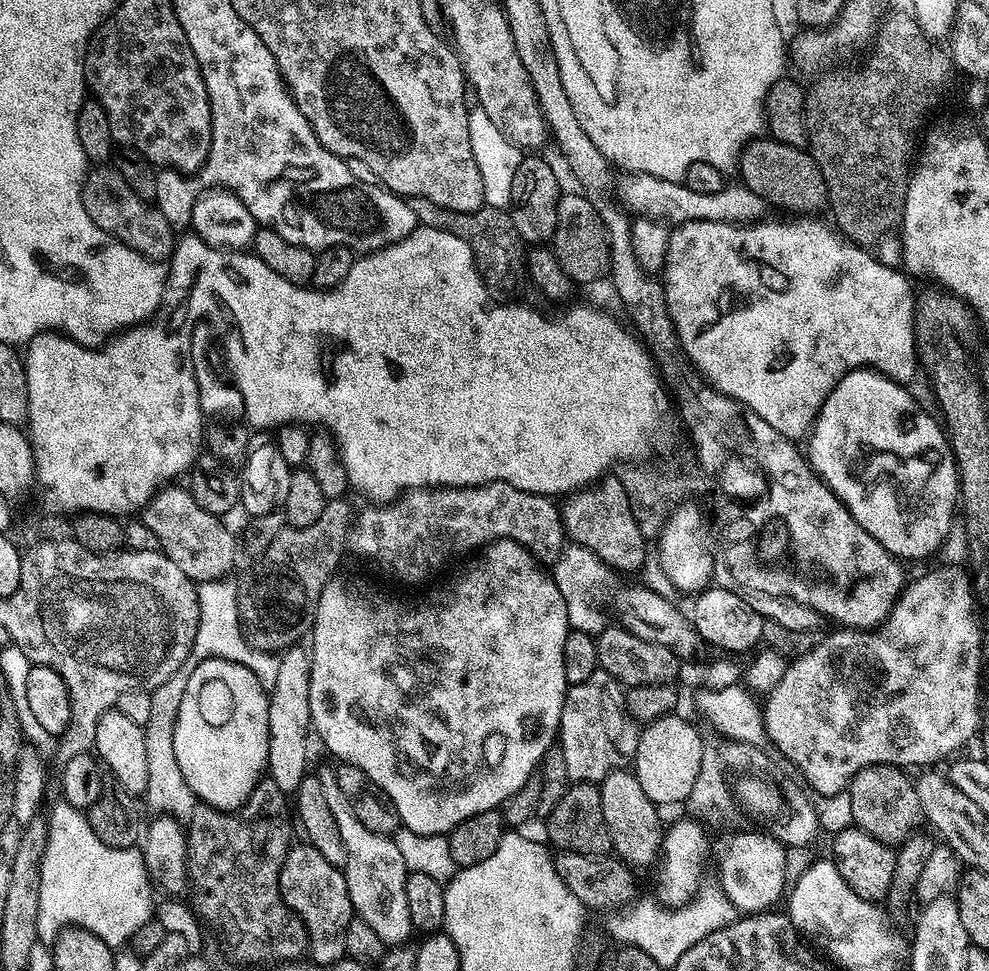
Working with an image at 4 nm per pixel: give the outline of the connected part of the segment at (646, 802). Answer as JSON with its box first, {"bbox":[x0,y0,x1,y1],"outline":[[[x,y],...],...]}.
{"bbox":[599,768,665,870],"outline":[[[616,768],[599,785],[602,798],[602,818],[606,818],[606,830],[610,830],[612,852],[625,864],[639,870],[655,861],[664,842],[665,825],[660,825],[661,809],[646,796],[635,771]]]}

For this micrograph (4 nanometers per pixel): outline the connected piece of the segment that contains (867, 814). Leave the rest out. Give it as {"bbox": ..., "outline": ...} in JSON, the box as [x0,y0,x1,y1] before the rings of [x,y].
{"bbox":[846,764,922,846],"outline":[[[875,764],[853,776],[846,789],[853,810],[853,825],[889,846],[902,843],[910,833],[917,831],[919,824],[916,823],[922,820],[913,777],[904,772],[907,771],[903,767],[894,764]]]}

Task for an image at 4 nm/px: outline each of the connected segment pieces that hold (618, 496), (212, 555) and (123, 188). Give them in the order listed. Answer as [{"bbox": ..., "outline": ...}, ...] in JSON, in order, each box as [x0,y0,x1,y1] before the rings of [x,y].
[{"bbox":[562,478,650,573],"outline":[[[620,478],[603,479],[591,490],[578,490],[569,495],[562,504],[564,531],[574,544],[588,547],[613,573],[639,573],[650,549],[631,514],[630,499]]]},{"bbox":[140,484,238,583],"outline":[[[168,484],[157,489],[143,505],[140,519],[158,538],[163,555],[170,558],[170,562],[174,562],[174,566],[191,578],[193,583],[219,580],[230,574],[228,572],[234,562],[236,548],[238,552],[237,539],[235,542],[221,517],[198,506],[187,487]]]},{"bbox":[80,166,178,262],"outline":[[[115,166],[93,167],[85,175],[80,197],[86,214],[90,214],[92,221],[103,232],[110,234],[118,242],[138,250],[138,254],[142,254],[146,259],[164,262],[176,249],[178,236],[172,224],[166,222],[166,218],[162,218],[155,203],[142,199],[138,194],[134,194],[134,190],[130,190],[126,178],[122,178],[122,174],[118,174]]]}]

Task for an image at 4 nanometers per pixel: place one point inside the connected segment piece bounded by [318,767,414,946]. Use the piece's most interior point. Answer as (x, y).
(375, 873)

